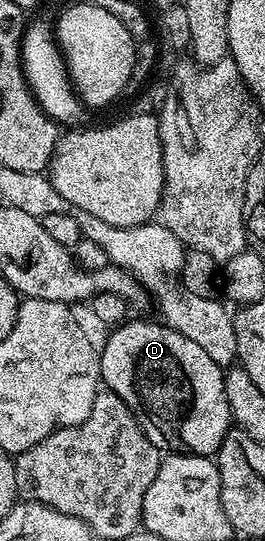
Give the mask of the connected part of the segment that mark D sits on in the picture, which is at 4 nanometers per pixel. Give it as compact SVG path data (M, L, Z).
M126 319L112 330L113 333L99 349L101 362L101 380L104 388L110 393L119 395L123 403L136 417L141 430L159 447L164 441L169 441L173 433L181 437L181 441L188 452L198 457L208 457L216 454L223 439L231 432L231 418L227 391L225 390L225 374L222 366L215 363L215 359L207 356L207 351L195 343L195 339L187 339L187 335L179 335L171 326L154 321L133 321Z

